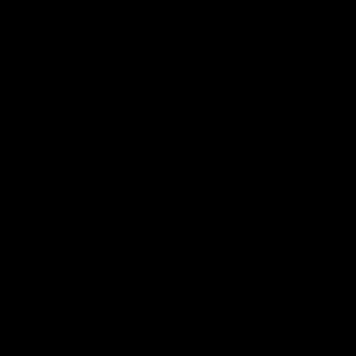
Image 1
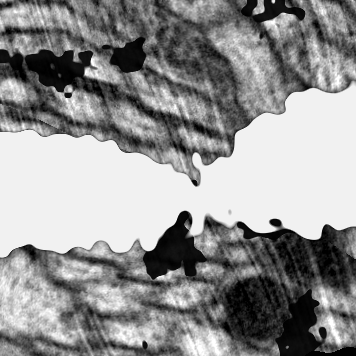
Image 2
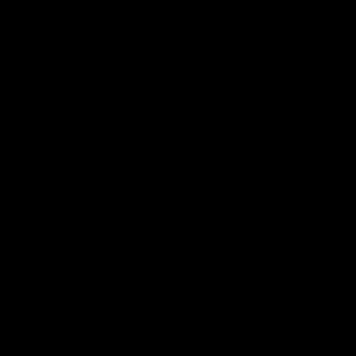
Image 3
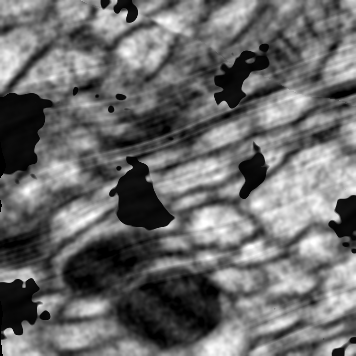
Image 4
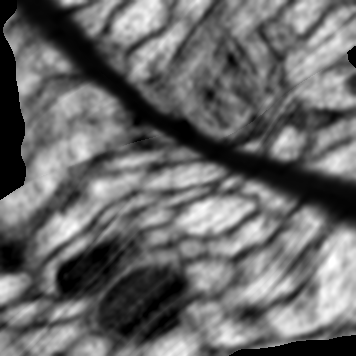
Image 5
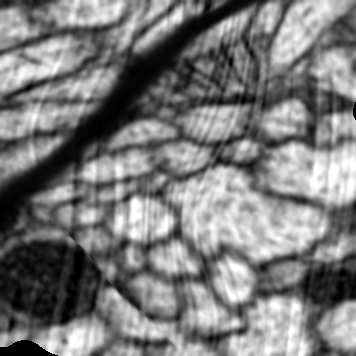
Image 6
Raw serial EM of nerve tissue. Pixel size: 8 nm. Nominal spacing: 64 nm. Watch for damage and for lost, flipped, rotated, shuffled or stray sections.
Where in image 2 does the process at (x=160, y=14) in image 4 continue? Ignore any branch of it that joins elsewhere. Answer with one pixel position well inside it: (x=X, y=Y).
(x=281, y=20)

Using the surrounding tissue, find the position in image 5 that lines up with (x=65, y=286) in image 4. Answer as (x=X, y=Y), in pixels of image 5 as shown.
(x=57, y=289)

